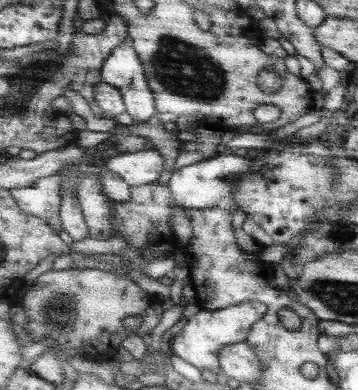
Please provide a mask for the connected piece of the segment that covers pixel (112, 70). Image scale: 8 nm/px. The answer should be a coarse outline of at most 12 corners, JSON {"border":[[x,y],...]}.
{"border":[[122,44],[102,80],[120,88],[126,113],[145,124],[158,112],[143,61]]}

